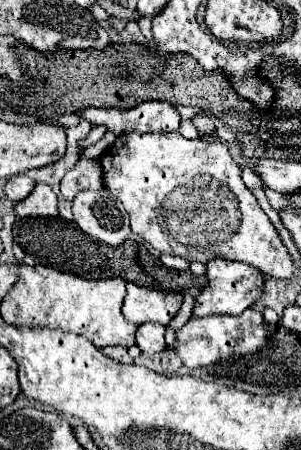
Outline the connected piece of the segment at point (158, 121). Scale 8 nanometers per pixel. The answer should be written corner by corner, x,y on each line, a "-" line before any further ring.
143,102
131,110
117,110
117,108
93,108
77,112
93,124
103,124
115,136
123,134
125,130
137,132
151,132
151,130
177,130
181,124
181,116
177,108
169,102

